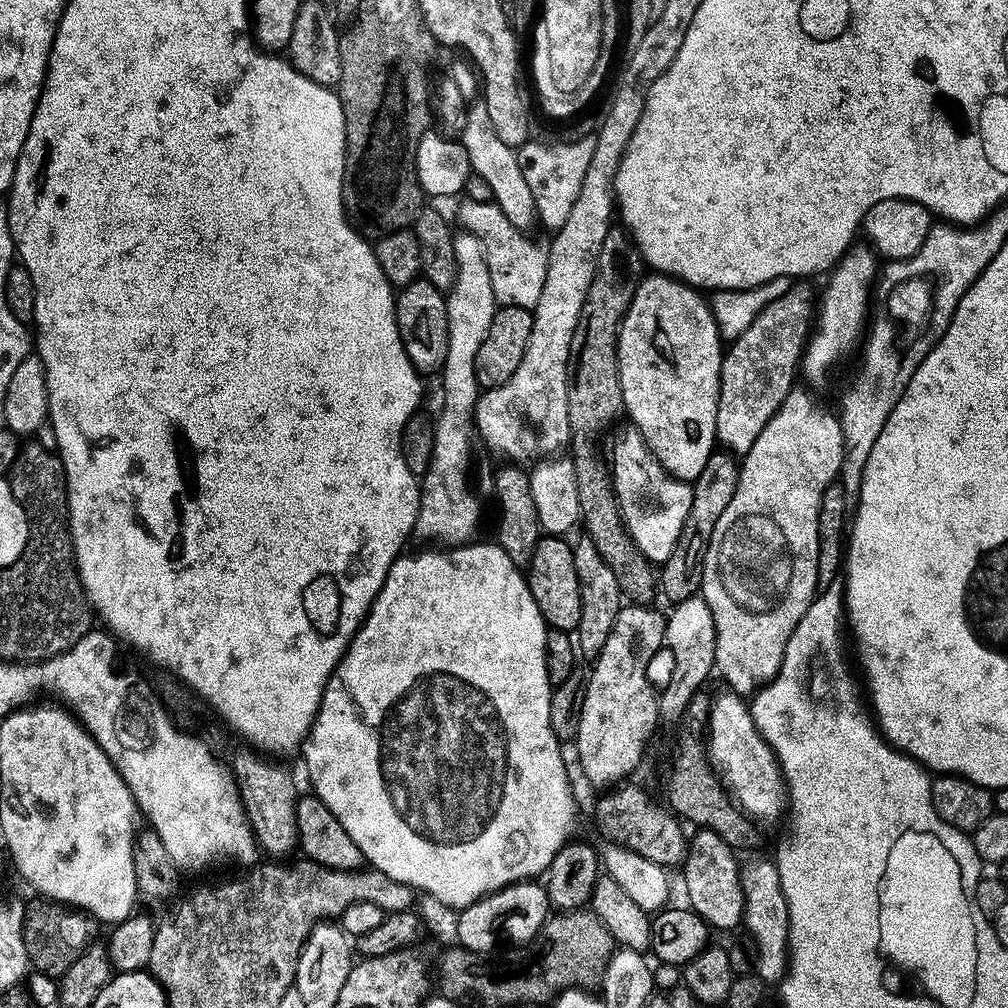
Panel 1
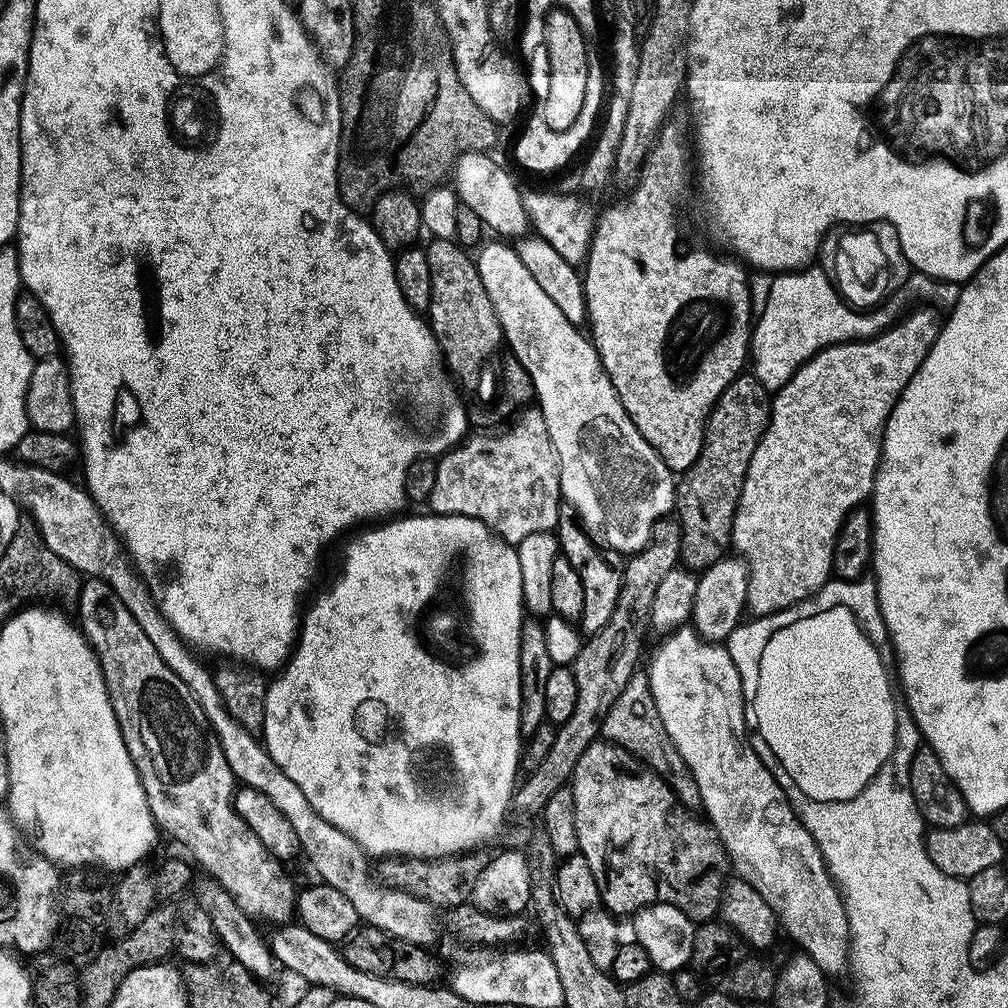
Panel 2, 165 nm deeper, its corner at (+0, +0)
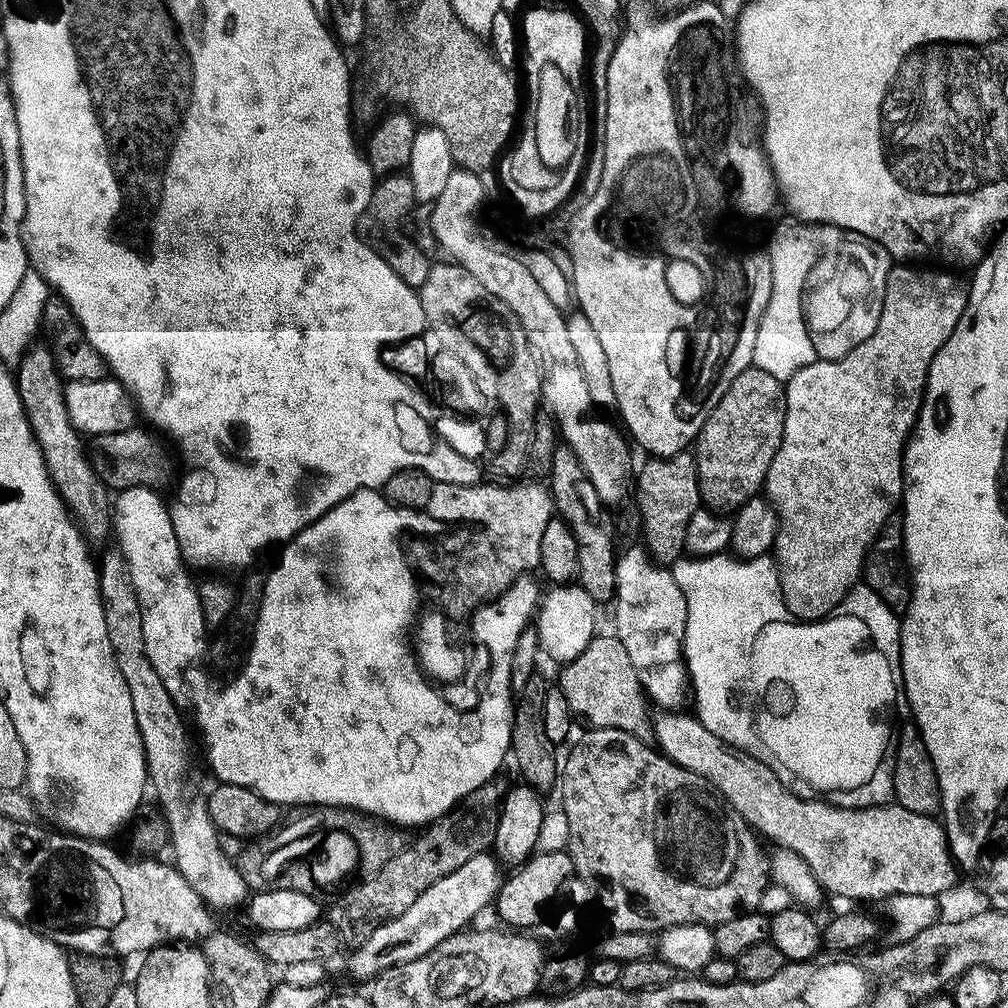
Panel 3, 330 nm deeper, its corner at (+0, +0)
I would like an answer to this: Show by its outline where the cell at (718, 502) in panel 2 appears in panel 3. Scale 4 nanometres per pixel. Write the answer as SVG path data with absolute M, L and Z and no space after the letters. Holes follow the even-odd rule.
M755 366L744 371L726 390L694 445L703 507L721 514L736 514L765 491L770 466L774 466L774 458L782 450L787 409L785 381Z

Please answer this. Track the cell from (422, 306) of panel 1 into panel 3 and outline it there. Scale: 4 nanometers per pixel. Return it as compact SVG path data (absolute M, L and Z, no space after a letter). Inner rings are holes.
M397 174L381 179L375 185L372 194L370 220L376 223L376 232L380 235L378 251L384 261L406 282L406 286L419 290L426 286L426 278L430 278L433 261L428 260L428 252L420 245L420 228L416 225L416 208L418 201L412 185L412 177L408 174Z

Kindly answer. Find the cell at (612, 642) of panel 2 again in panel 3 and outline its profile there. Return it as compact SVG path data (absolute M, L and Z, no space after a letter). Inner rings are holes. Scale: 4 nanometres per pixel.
M691 451L667 458L652 458L640 472L640 520L644 523L646 551L655 563L675 566L685 559L686 534L690 522L702 507L696 457Z

